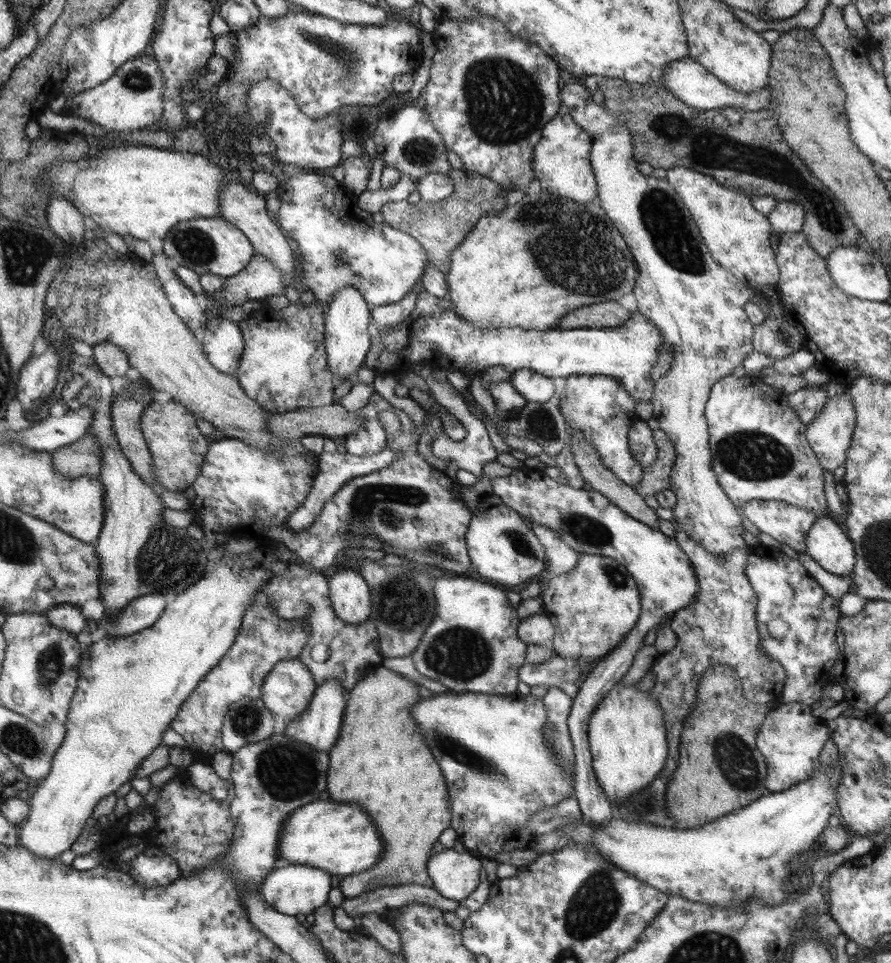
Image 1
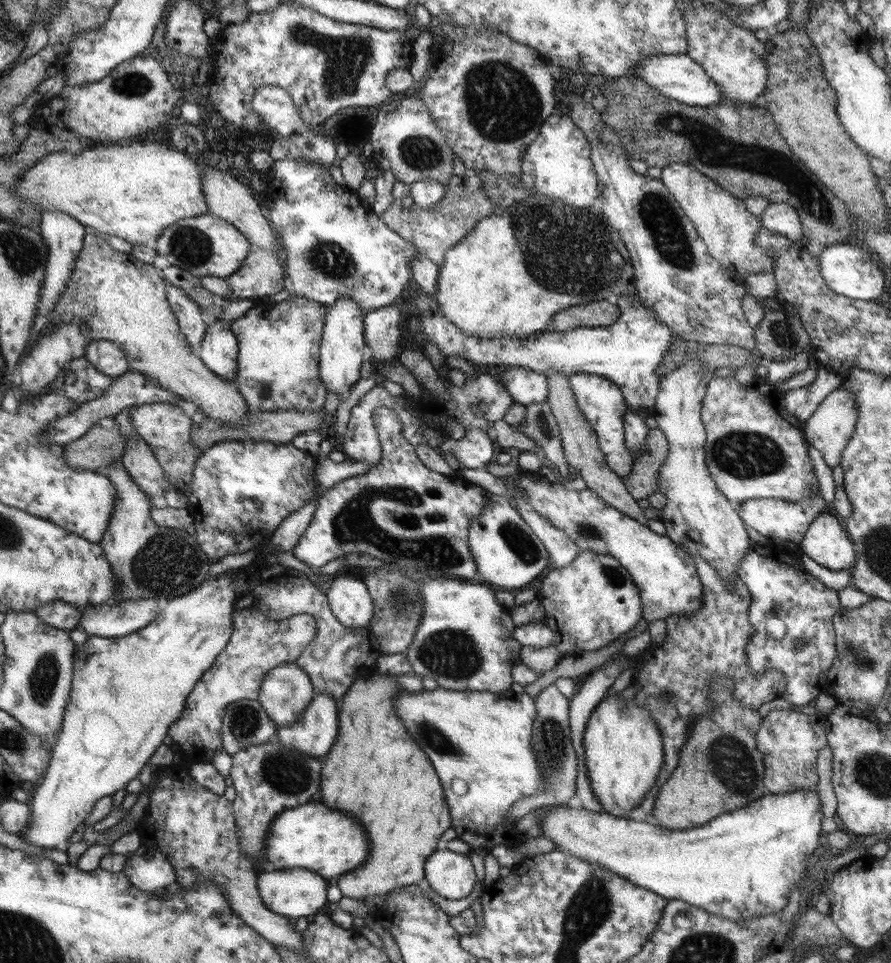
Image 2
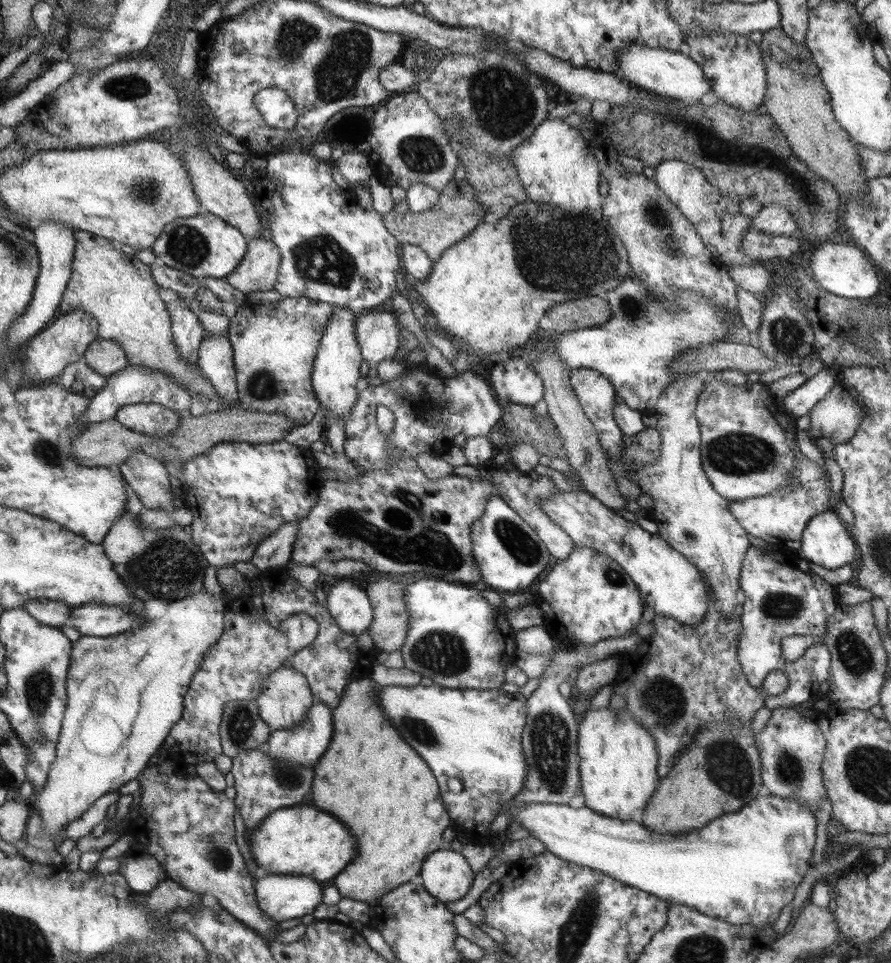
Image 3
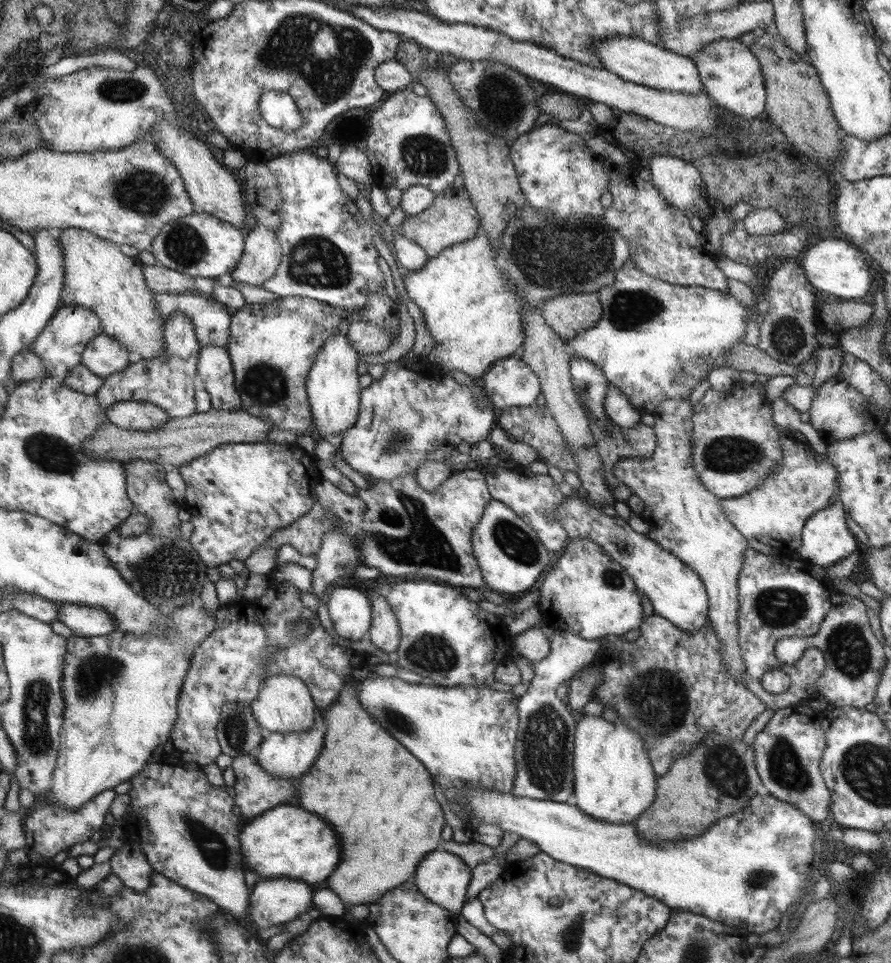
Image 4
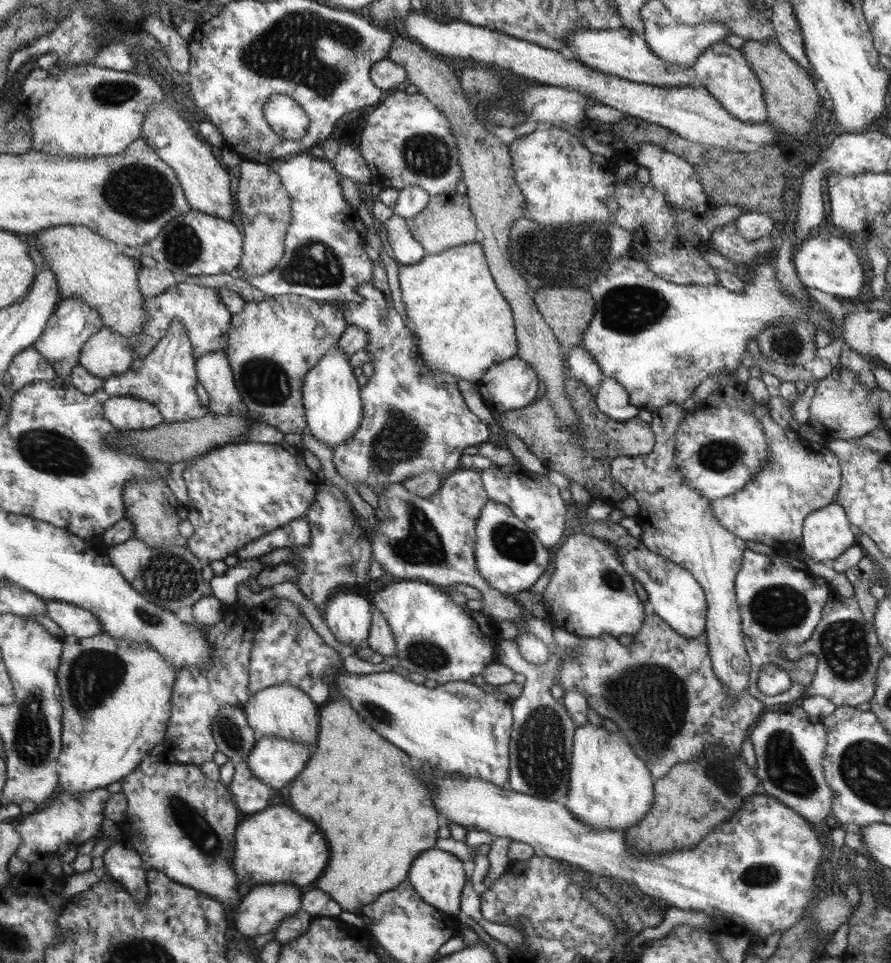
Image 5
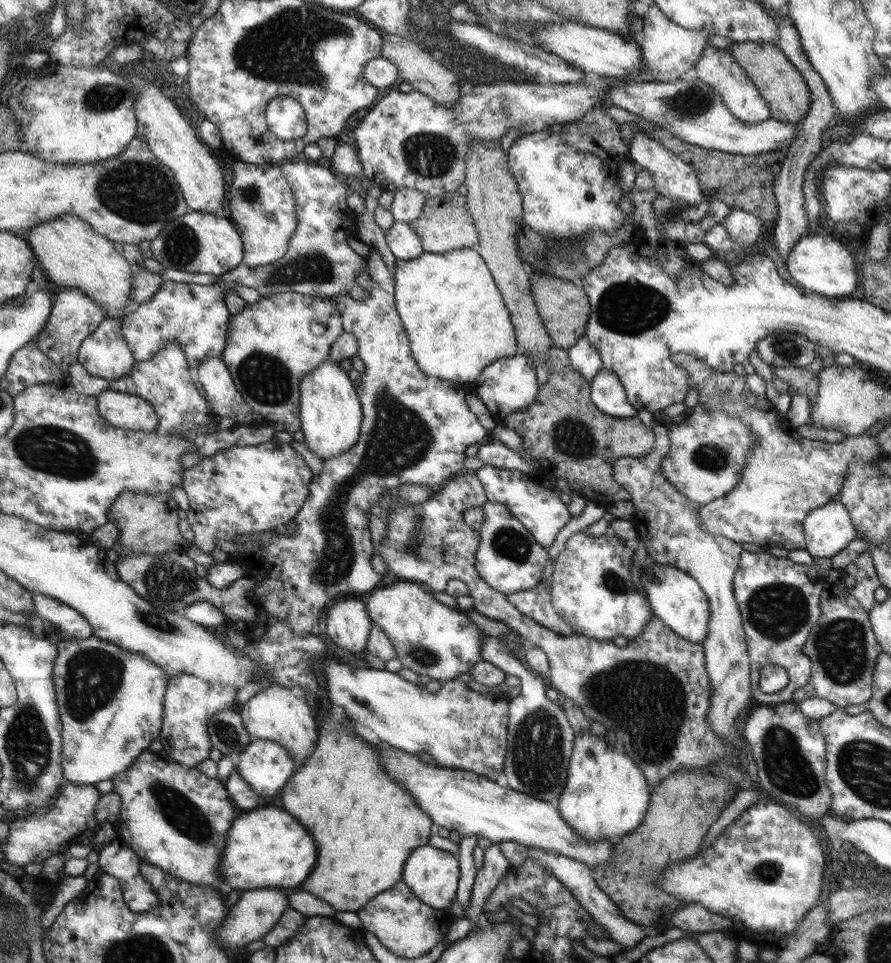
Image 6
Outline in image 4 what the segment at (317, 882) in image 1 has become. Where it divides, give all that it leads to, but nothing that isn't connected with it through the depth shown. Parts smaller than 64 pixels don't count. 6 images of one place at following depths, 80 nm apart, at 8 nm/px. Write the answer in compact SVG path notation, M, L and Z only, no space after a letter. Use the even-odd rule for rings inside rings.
M284 878L258 880L252 893L253 899L249 902L250 920L248 922L252 923L255 932L282 923L290 923L306 913L308 909L313 908L311 906L312 894L314 894L312 887L298 880Z

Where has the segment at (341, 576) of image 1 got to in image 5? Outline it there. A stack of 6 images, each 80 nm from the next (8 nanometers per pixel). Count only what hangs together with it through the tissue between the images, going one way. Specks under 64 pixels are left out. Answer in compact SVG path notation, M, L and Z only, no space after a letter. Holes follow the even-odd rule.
M339 592L322 612L330 632L346 646L360 646L368 640L374 606L359 592Z

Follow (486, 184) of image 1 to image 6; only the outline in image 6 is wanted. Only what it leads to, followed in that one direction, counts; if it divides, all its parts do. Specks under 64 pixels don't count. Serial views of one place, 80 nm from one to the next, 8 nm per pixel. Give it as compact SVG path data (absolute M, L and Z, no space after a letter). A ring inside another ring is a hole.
M458 192L445 193L434 198L427 197L421 216L409 225L418 233L423 249L429 253L473 248L480 243L480 232L468 209L468 197Z

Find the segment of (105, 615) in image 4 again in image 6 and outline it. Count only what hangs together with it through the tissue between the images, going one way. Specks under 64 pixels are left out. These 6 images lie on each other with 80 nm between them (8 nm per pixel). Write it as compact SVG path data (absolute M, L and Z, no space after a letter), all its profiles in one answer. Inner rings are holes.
M39 592L33 593L34 612L55 624L69 637L87 639L93 636L92 625L77 611L51 596Z

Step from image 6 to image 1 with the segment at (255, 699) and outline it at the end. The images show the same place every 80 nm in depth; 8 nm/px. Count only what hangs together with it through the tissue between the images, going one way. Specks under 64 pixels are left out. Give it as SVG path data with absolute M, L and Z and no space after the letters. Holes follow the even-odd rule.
M299 658L285 660L269 672L261 699L282 726L304 714L316 690L316 680L306 664Z

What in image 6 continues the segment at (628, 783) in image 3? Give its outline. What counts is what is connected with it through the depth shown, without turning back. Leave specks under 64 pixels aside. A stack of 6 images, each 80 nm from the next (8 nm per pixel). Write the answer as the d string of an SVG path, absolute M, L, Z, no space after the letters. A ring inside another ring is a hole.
M590 730L576 734L567 774L556 805L562 820L581 838L617 841L642 824L650 804L652 788L647 785L638 765L626 756L622 748L610 748Z

